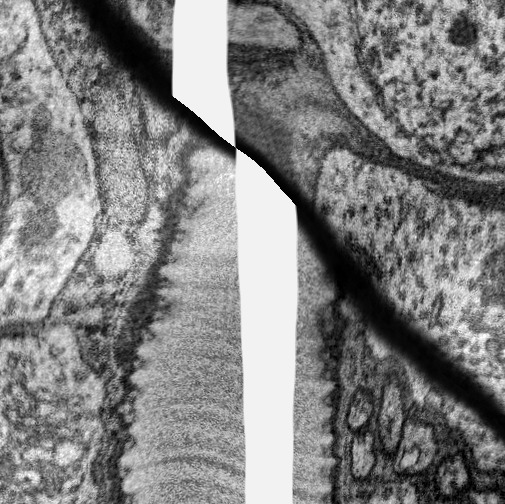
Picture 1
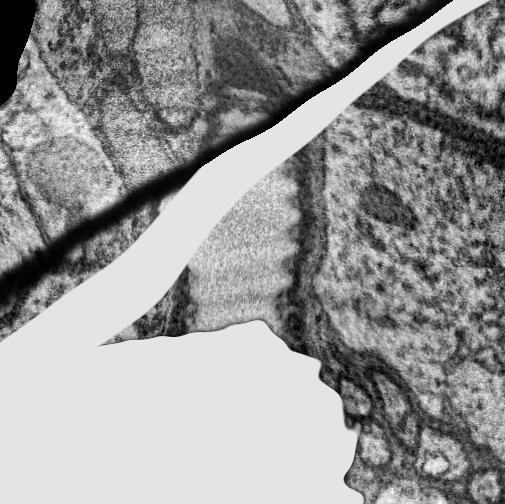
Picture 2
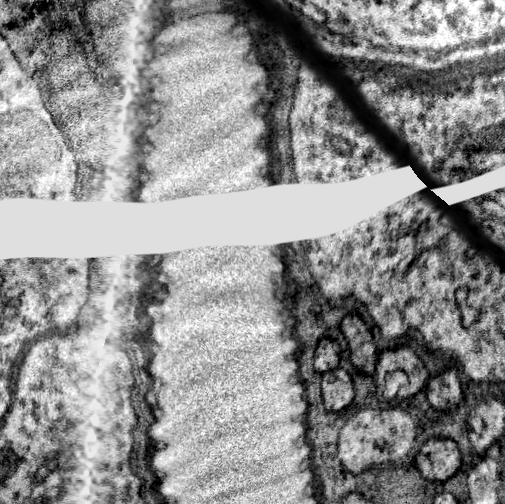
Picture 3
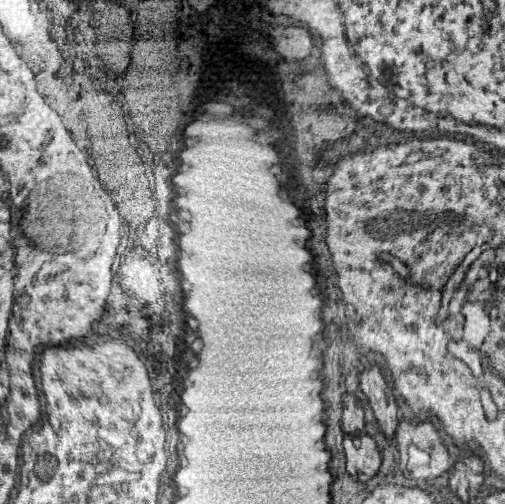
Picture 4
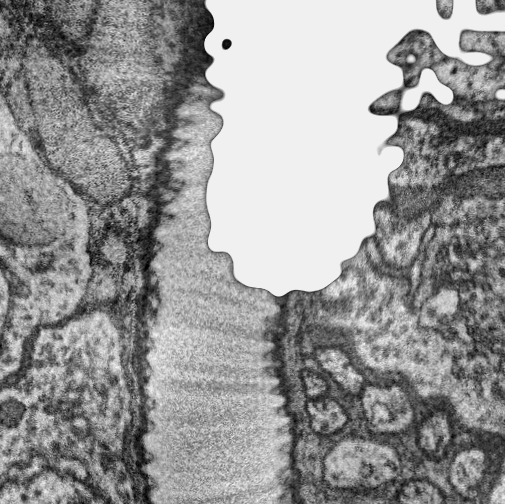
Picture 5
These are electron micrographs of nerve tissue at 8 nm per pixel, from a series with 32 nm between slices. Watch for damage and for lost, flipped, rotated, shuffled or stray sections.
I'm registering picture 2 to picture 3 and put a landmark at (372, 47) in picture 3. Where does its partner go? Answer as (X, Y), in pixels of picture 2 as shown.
(466, 106)

